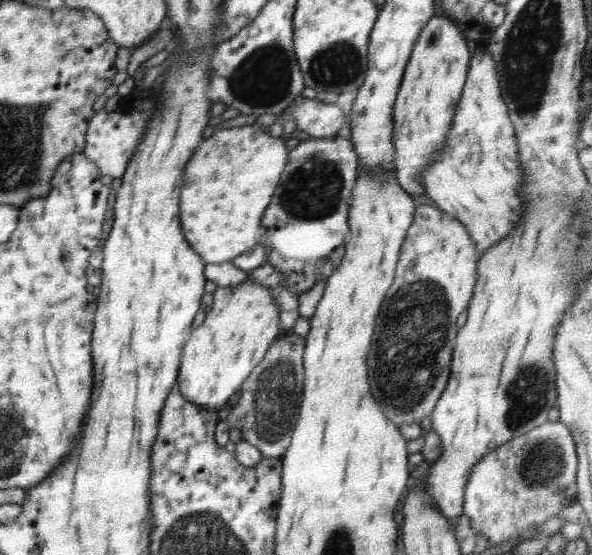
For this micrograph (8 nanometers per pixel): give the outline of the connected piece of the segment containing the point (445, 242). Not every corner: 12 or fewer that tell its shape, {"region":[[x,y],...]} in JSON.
{"region":[[417,204],[367,355],[387,420],[443,394],[480,254]]}

